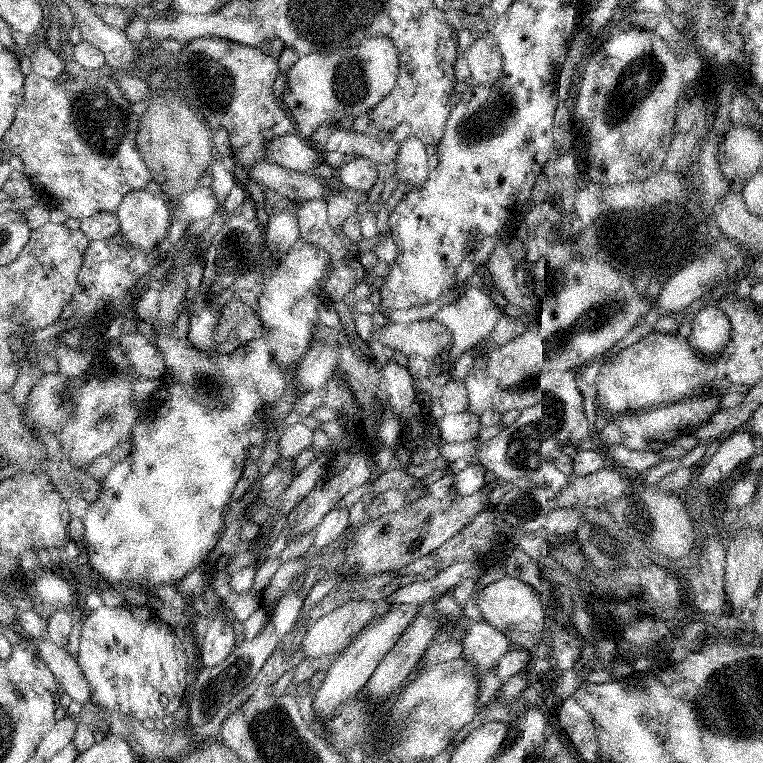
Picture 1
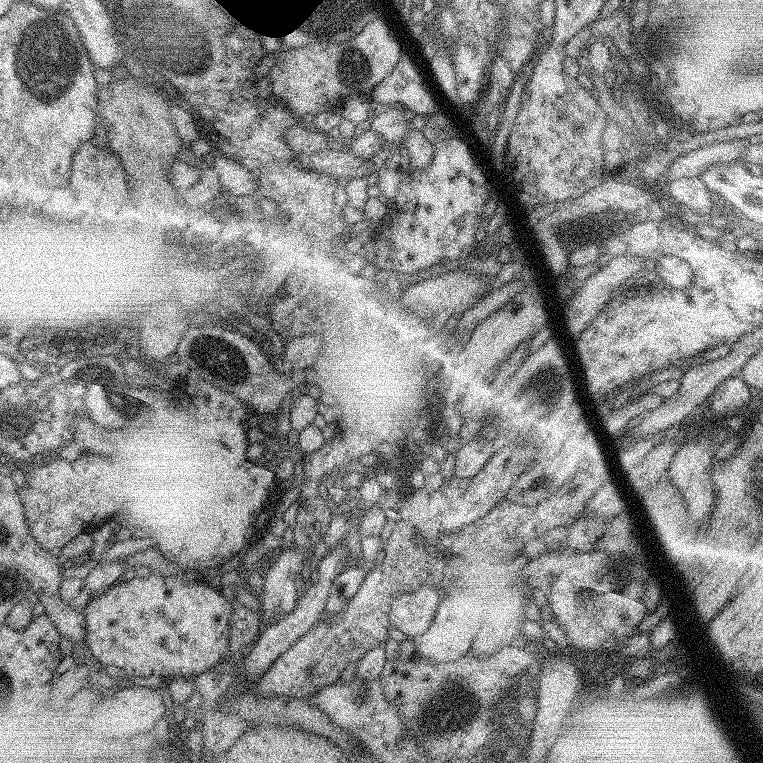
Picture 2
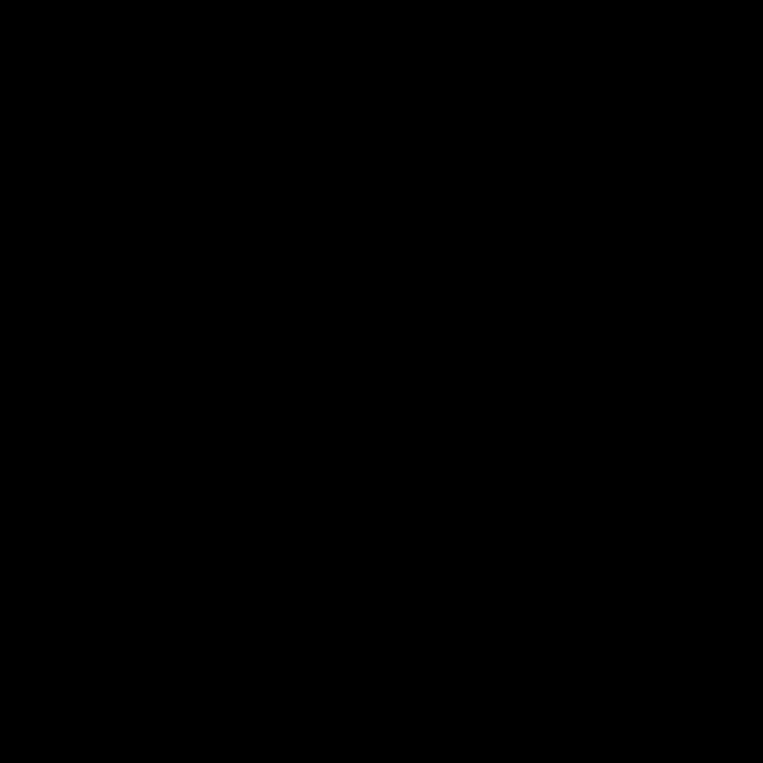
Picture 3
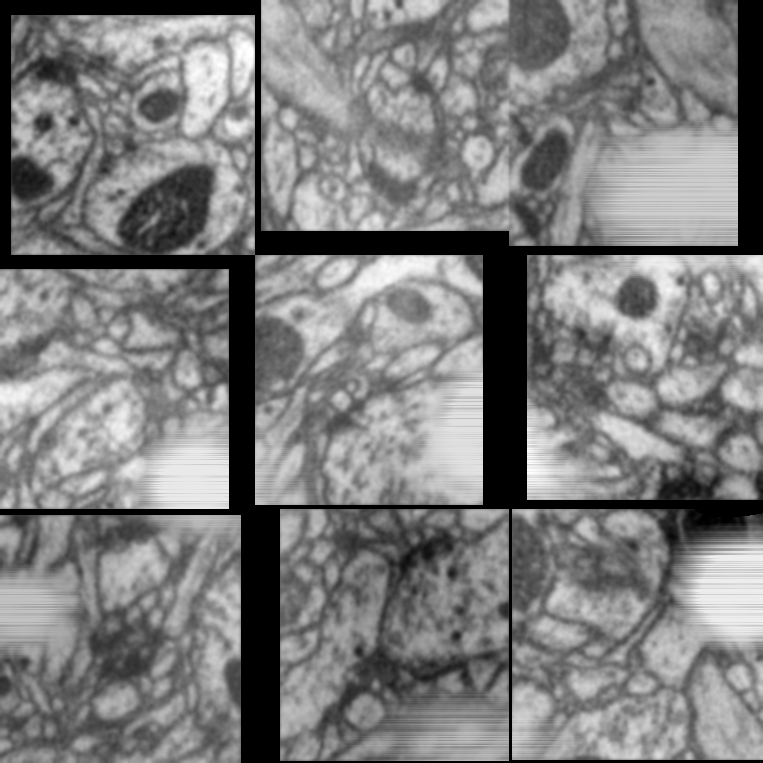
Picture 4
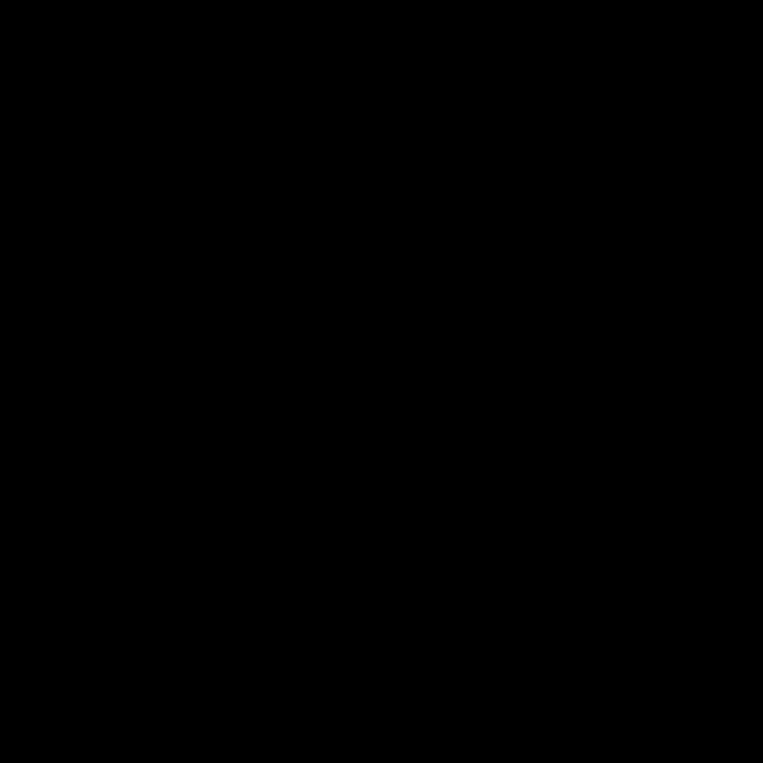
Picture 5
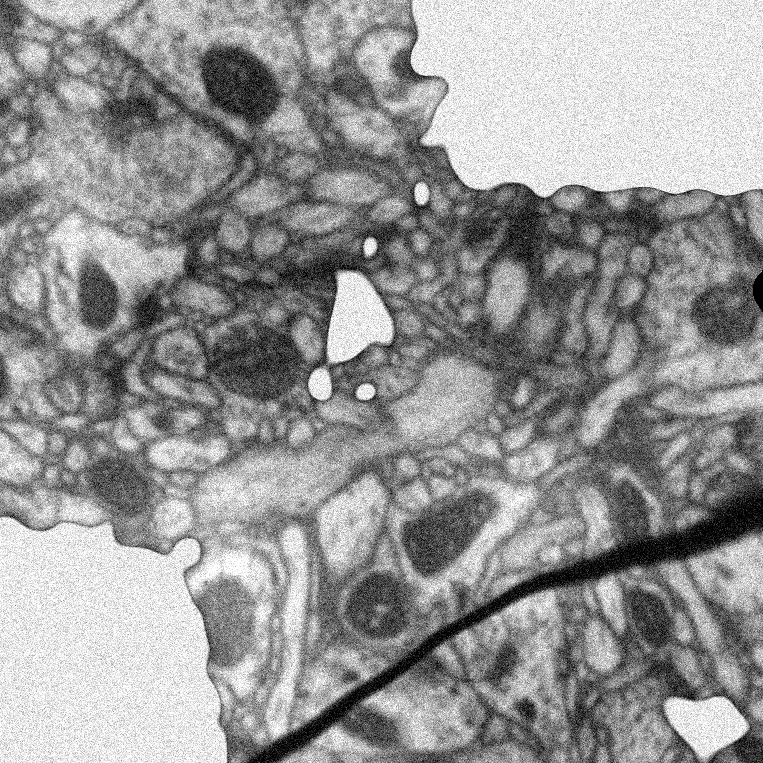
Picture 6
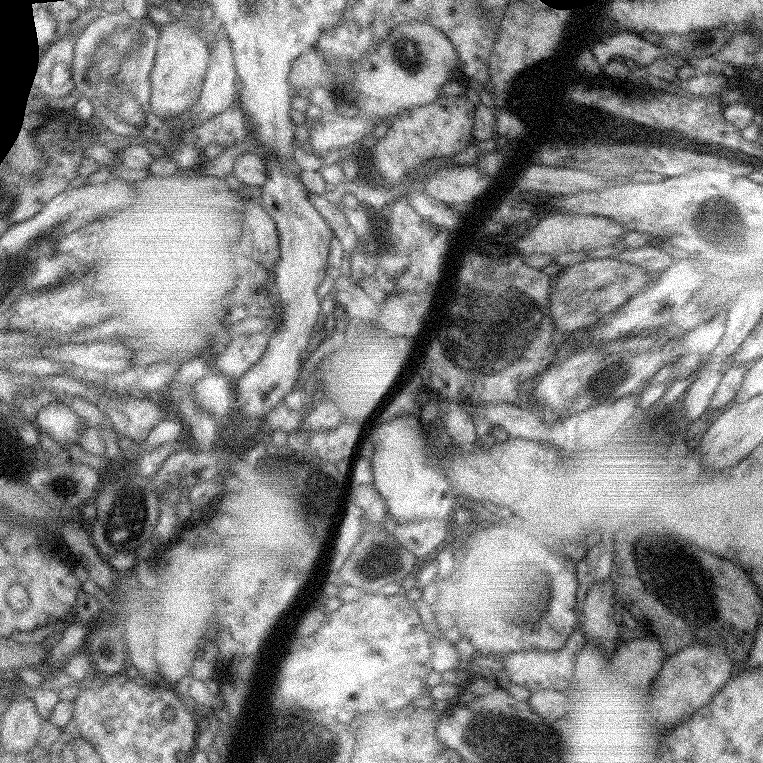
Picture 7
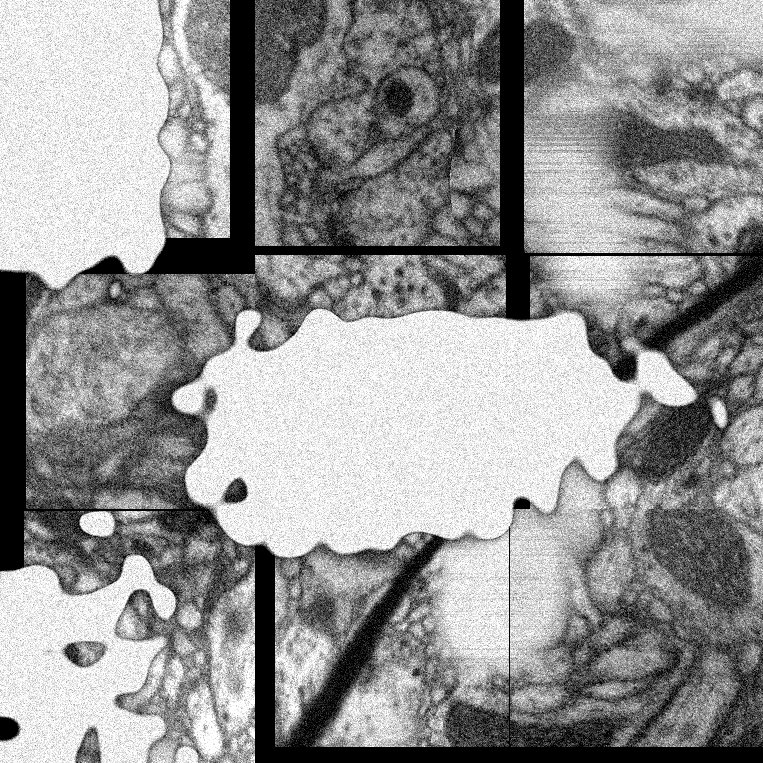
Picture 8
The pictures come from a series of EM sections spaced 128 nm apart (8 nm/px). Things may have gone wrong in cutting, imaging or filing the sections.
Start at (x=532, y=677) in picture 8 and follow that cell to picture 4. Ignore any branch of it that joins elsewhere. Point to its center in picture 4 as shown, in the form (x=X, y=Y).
(x=260, y=417)

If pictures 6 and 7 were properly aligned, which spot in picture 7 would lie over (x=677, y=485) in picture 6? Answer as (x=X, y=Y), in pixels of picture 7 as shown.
(x=77, y=441)

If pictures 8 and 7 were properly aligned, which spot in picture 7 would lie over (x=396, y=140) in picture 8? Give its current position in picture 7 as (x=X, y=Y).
(x=413, y=98)

